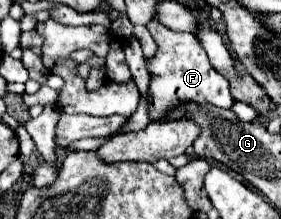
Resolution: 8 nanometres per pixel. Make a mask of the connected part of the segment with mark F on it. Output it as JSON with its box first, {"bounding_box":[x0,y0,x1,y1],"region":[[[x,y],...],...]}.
{"bounding_box":[147,21,233,121],"region":[[[149,21],[147,29],[157,43],[155,55],[151,59],[147,59],[147,71],[151,75],[149,93],[147,93],[149,121],[163,119],[171,109],[175,109],[187,101],[195,101],[199,105],[211,103],[221,109],[231,109],[233,97],[229,93],[229,83],[223,81],[223,77],[219,77],[219,73],[215,73],[215,69],[211,67],[211,63],[207,59],[205,49],[199,45],[197,37],[193,37],[191,33],[175,33],[157,21]]]}

